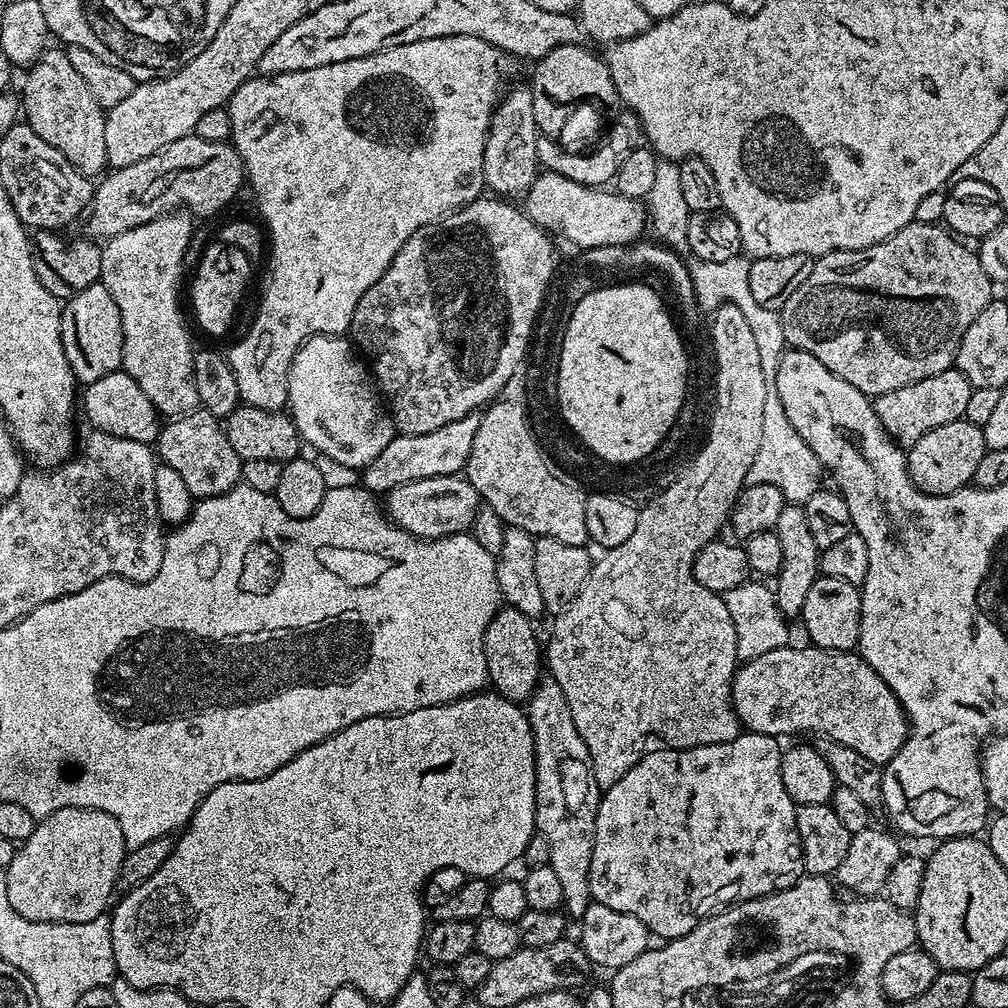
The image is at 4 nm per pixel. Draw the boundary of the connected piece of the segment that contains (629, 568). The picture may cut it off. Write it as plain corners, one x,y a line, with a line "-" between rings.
723,304
711,313
712,316
712,352
716,355
714,370
720,373
719,412
716,412
715,427
712,428
711,443
705,448
700,460
684,473
683,480
672,485
666,493
657,496
640,508
638,527
634,534
622,542
622,546
614,546
603,553
604,556
593,563
590,574
586,578
586,586
555,617
552,633
546,640
546,668
551,676
562,686
562,694
566,694
566,702
570,706
570,714
574,718
574,726
578,726
578,734
582,734
582,742
586,742
586,750
590,754
590,762
594,770
594,778
600,789
614,786
626,770
630,770
646,754
657,752
663,748
693,748
694,746
714,746
722,742
734,742
742,731
740,719
732,708
732,677
736,675
738,661
738,634
734,634
734,622
730,618
730,610
726,610
723,595
706,590
702,582
694,576
694,558
712,540
721,535
720,527
729,523
732,515
732,505
736,497
746,487
744,479
746,470
754,463
754,454
758,454
758,442
762,442
762,409
766,403
766,394
770,390
770,381
764,377
762,358
758,355
758,342
754,338
754,330
750,330
750,322
746,322
746,314
733,304

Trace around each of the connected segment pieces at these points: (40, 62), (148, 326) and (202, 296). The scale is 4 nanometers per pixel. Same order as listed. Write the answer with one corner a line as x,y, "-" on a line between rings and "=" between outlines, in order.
49,46
27,69
28,78
20,93
21,109
25,120
42,142
54,146
82,175
96,178
108,168
106,158
105,109
90,94
85,80
74,70
63,47
=
184,210
169,212
167,216
159,216
157,220
151,220
140,226
134,226
130,230
112,237
102,248
102,274
100,275
100,283
106,286
106,290
110,290
110,298
114,298
114,302
118,302
118,314
122,318
122,334
124,335
123,371
128,372
130,378
134,378
134,382
138,382
138,386
142,386
146,398
150,398
150,402
154,402
157,412
164,418
185,416
187,412
195,412
200,407
198,390
194,390
194,362
192,361
194,347
192,348
192,340
188,337
188,328
184,325
184,316
180,313
180,267
184,264
184,255
187,254
188,243
192,240
191,219
193,220
193,217
=
213,242
200,256
196,264
196,273
192,276
192,312
200,323
204,332
212,336
220,336
232,324
236,316
236,307
248,288
248,279
254,272
254,266
242,254
242,250
235,246
226,246
219,242

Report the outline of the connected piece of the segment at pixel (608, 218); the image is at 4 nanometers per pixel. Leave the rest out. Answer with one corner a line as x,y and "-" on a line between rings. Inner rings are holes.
541,171
536,180
523,193
523,211
540,228
549,233
561,232
580,250
596,247
633,245
646,232
646,208
639,199
624,197
615,190
579,185
562,174

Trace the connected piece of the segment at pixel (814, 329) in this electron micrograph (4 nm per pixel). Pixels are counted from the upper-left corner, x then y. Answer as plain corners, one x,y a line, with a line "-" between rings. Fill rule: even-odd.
915,222
902,226
890,238
878,242
874,246
866,246
862,250
838,250
837,252
828,252
825,256
818,256
813,259
810,278
786,298
786,302
779,308
780,321
782,322
782,334
784,342
788,348
797,348
803,352
814,354
826,370
838,374
850,386
862,390
869,398
875,398
882,394
890,394
890,390
898,390
902,386
910,386
910,382
918,382
922,378
930,378
934,374
942,374
947,368
953,367
956,363
956,351
962,342
962,334
986,310
986,306
994,299
994,285
990,278
986,278
986,270
982,270
982,262
975,251
968,248
967,243
961,242
953,236
947,228
939,223
934,224
917,224

